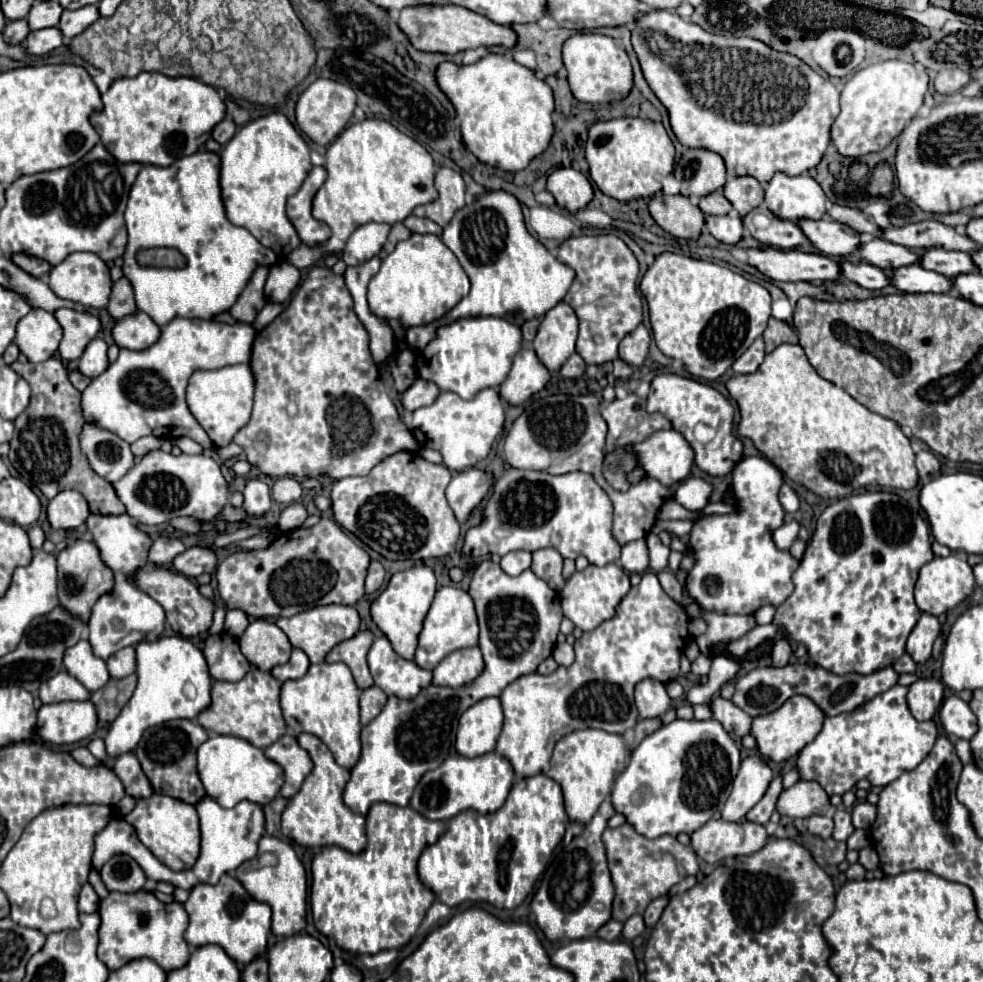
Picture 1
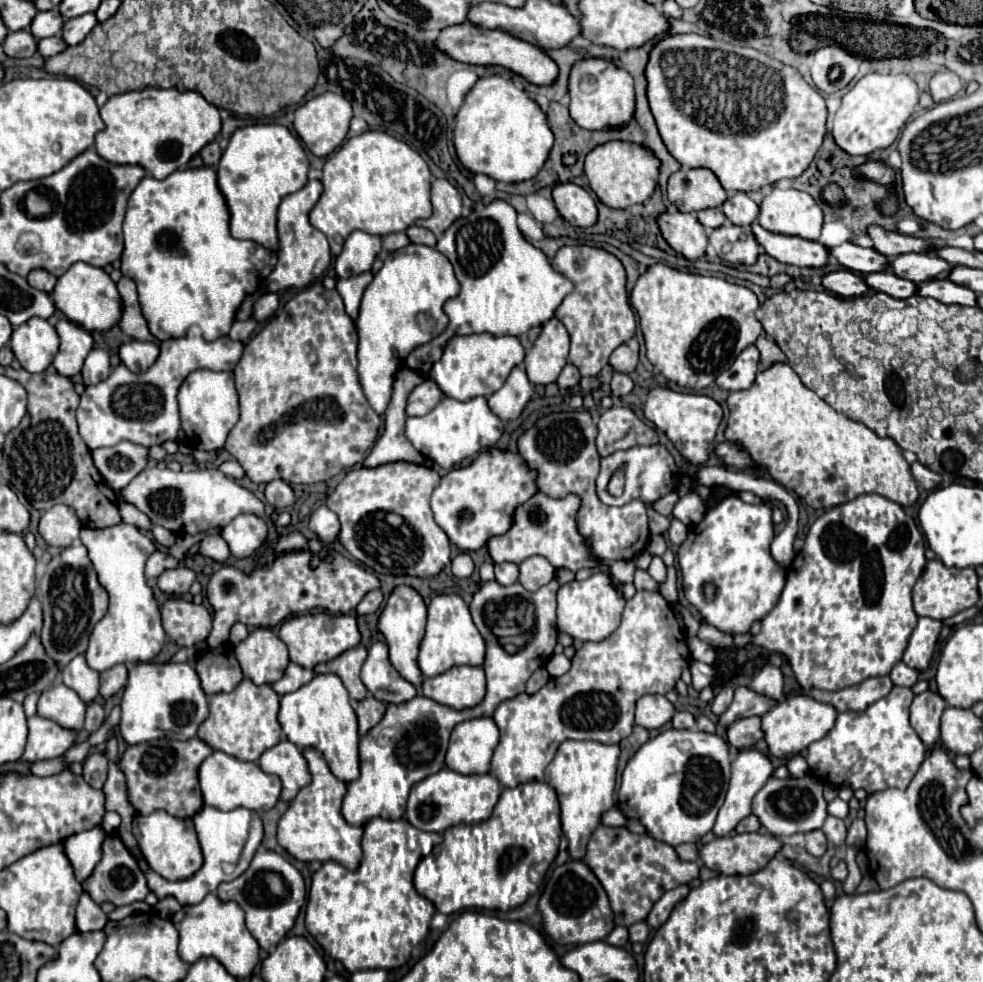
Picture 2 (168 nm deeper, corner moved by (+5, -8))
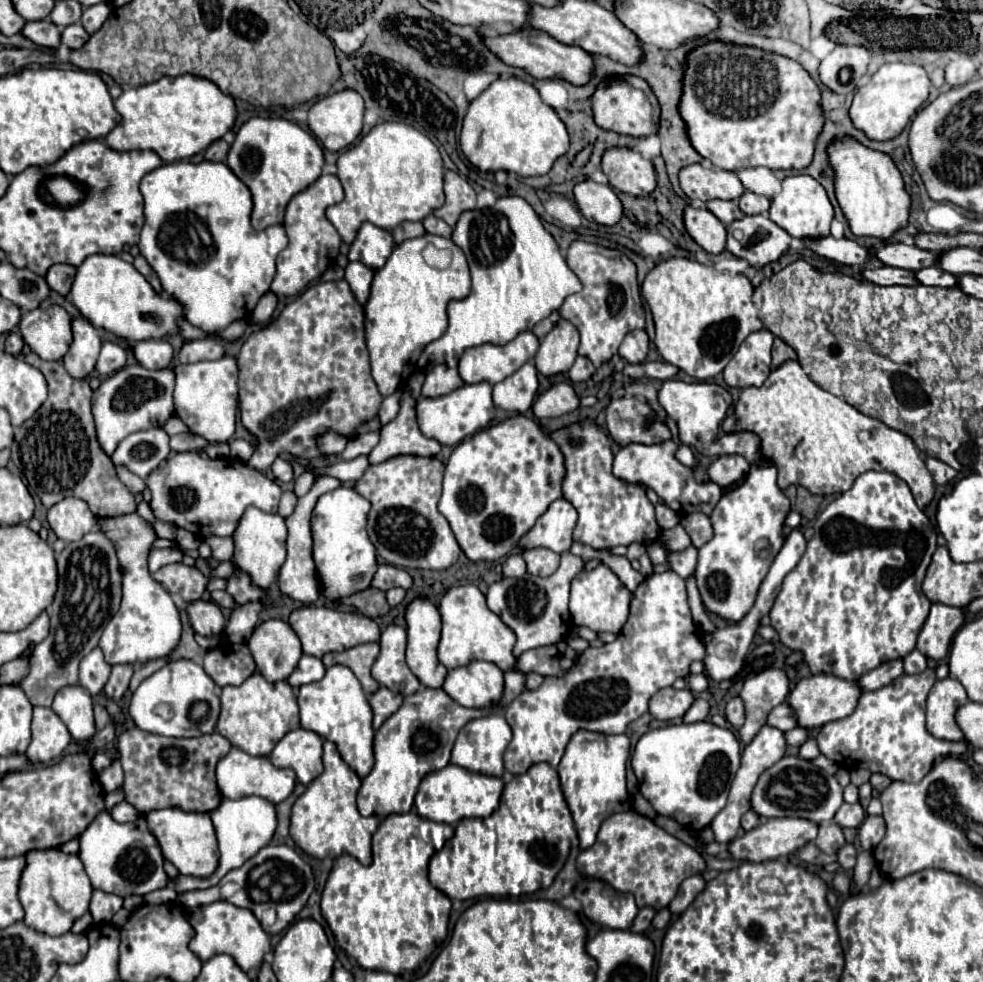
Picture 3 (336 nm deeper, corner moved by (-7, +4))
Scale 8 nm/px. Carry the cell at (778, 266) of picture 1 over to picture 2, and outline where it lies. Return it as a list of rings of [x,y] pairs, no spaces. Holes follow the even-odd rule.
[[[840,269],[840,271],[830,271],[826,275],[822,275],[822,287],[838,297],[856,297],[868,291],[862,275],[852,273],[848,269]]]

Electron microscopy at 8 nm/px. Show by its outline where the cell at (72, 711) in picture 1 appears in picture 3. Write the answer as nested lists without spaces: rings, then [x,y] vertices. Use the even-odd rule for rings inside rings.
[[[34,707],[32,717],[32,743],[26,749],[26,759],[30,765],[42,763],[50,765],[58,759],[70,745],[72,737],[60,717],[48,707]]]

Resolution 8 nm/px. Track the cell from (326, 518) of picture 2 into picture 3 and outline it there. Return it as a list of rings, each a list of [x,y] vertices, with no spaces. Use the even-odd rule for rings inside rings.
[[[338,487],[324,493],[312,511],[312,559],[322,585],[322,597],[338,605],[344,597],[366,591],[378,569],[378,553],[366,531],[370,501],[352,487]]]

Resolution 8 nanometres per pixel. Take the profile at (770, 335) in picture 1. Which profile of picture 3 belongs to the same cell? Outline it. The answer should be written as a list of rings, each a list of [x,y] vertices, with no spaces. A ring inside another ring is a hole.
[[[776,337],[772,347],[772,369],[778,369],[784,361],[790,361],[790,359],[796,359],[796,351]]]

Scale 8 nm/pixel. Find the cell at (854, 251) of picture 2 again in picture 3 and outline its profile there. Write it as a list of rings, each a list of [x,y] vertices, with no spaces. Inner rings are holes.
[[[888,243],[884,245],[876,257],[890,267],[920,271],[924,267],[934,267],[938,263],[938,255],[920,247],[910,247],[904,243]]]

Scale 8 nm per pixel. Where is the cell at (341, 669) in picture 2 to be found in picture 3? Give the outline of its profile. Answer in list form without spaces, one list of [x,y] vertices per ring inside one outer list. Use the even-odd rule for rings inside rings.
[[[364,643],[358,647],[352,647],[348,651],[342,653],[328,653],[322,657],[324,665],[346,665],[348,669],[352,669],[352,673],[358,677],[358,681],[362,683],[362,689],[366,695],[374,693],[378,689],[378,683],[374,681],[374,677],[370,675],[370,667],[376,661],[380,653],[380,645],[378,643]]]

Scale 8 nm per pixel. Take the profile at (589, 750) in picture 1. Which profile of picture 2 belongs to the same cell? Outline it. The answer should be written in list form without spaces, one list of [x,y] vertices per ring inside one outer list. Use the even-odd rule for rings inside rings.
[[[564,741],[548,765],[546,783],[552,785],[558,793],[562,809],[562,831],[568,837],[568,851],[574,859],[584,857],[588,839],[600,825],[600,813],[614,805],[618,755],[618,745],[606,745],[600,741]]]

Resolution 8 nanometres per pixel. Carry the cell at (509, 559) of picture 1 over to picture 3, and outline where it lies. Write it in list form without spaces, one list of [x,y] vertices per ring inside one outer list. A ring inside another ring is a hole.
[[[520,553],[510,555],[504,563],[502,563],[502,573],[504,577],[522,577],[526,573],[526,563],[522,559]]]

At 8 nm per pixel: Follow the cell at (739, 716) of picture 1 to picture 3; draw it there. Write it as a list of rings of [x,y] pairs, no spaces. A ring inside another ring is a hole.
[[[782,703],[778,707],[774,707],[774,711],[770,711],[768,715],[768,725],[778,727],[782,731],[790,731],[798,725],[798,721],[794,721],[794,711],[788,703]]]

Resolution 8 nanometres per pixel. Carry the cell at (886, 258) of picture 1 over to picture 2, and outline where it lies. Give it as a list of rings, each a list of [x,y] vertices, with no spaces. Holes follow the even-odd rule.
[[[904,253],[888,261],[888,269],[894,275],[914,283],[922,283],[926,279],[946,279],[950,267],[952,265],[944,259],[938,259],[938,255],[926,253]]]

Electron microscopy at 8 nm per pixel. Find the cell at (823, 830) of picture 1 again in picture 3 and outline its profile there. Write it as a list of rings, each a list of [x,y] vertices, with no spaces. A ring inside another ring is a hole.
[[[828,821],[828,823],[822,823],[820,829],[818,829],[818,837],[816,837],[816,847],[820,851],[824,851],[826,855],[834,855],[840,847],[846,845],[846,839],[844,839],[844,833],[842,833],[842,827],[838,827],[834,821]]]

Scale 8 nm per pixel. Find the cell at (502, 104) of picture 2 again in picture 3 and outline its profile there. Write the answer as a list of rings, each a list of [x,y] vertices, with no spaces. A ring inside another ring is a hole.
[[[510,77],[494,81],[470,103],[460,131],[464,157],[480,171],[512,171],[520,177],[546,175],[554,161],[568,153],[570,139],[566,125],[556,111],[540,99],[540,93],[526,81]]]

